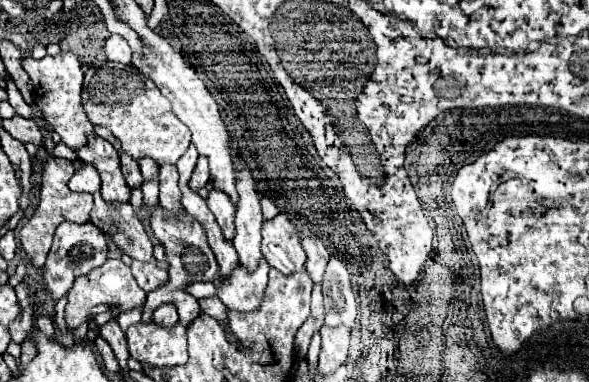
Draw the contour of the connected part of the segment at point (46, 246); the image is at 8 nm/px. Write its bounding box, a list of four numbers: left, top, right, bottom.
[20,156,92,268]

